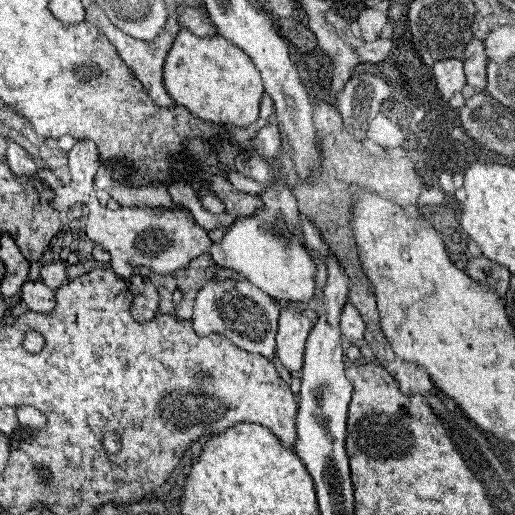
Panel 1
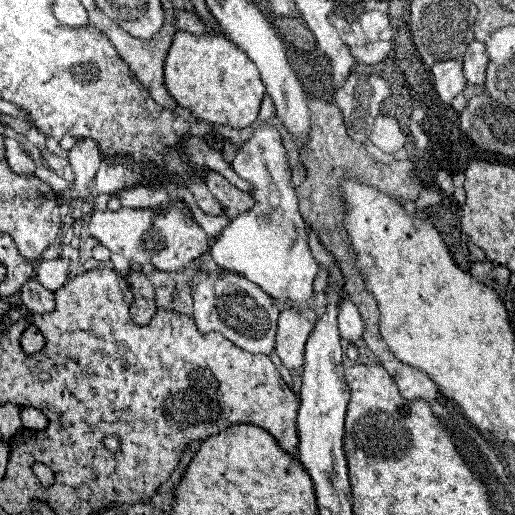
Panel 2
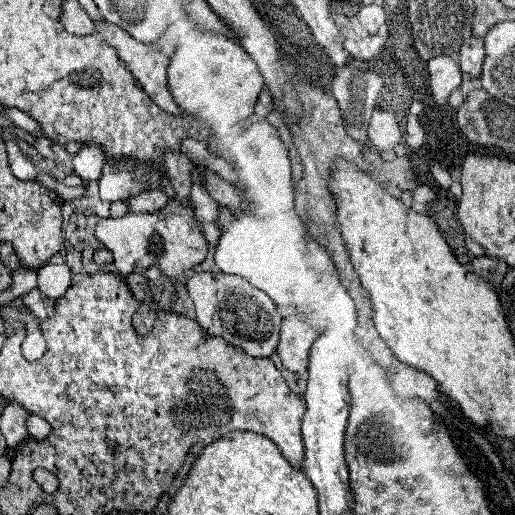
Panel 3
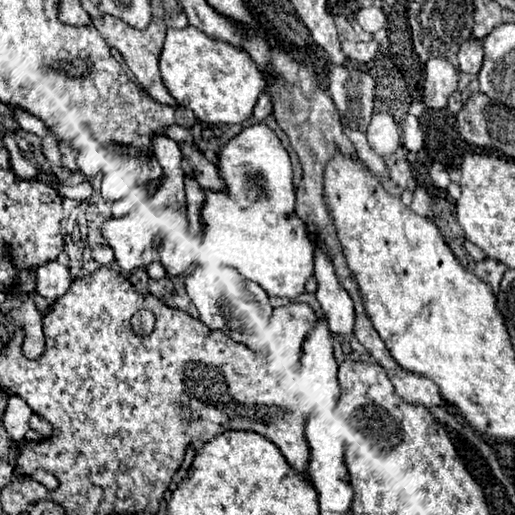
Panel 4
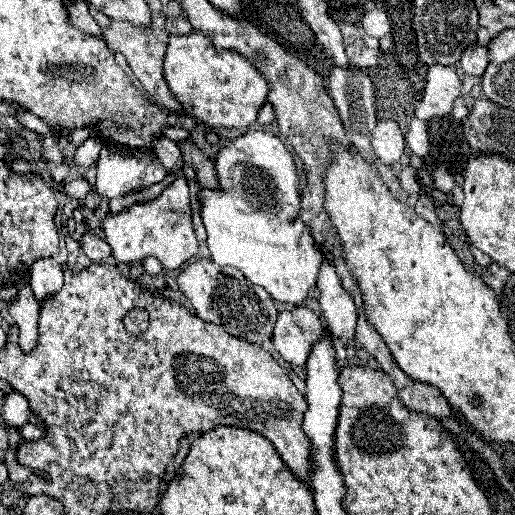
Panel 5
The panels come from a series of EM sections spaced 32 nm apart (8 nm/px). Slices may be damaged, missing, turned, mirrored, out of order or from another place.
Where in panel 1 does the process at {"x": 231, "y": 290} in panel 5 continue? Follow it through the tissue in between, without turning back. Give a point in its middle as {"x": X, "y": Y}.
{"x": 233, "y": 308}

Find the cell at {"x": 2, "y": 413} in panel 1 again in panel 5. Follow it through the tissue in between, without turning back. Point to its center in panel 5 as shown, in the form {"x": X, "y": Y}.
{"x": 17, "y": 411}

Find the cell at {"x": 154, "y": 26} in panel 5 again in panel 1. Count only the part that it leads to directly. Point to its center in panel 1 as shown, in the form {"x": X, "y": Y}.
{"x": 146, "y": 59}

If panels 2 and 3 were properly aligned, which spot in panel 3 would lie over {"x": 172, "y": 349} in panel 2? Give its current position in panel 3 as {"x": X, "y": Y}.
{"x": 175, "y": 355}

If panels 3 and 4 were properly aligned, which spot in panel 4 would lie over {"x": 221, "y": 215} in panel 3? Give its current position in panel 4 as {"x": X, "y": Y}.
{"x": 214, "y": 205}

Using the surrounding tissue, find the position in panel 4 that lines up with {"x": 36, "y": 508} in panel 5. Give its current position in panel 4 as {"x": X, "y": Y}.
{"x": 40, "y": 512}

